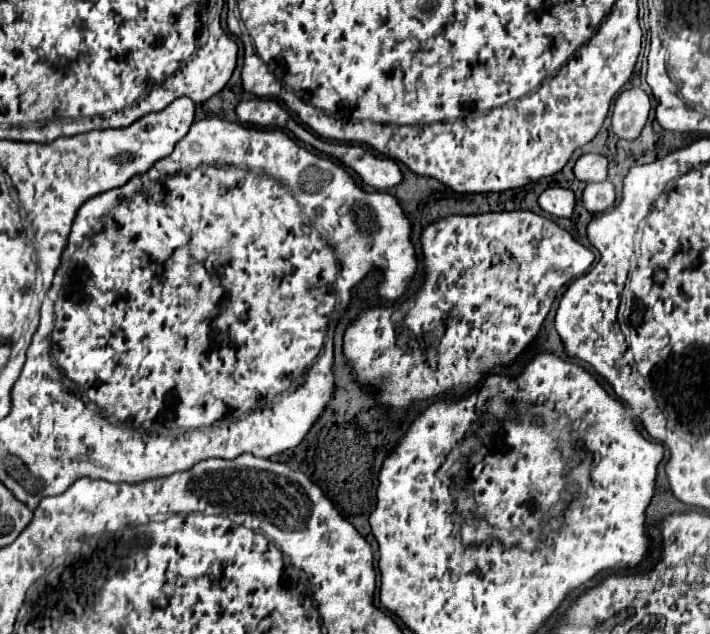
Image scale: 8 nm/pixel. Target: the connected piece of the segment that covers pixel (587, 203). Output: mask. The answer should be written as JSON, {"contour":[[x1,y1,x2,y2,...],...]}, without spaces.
{"contour":[[592,182,592,184,586,184,584,192,582,192,582,202,584,202,584,208,592,214,600,214,600,212,606,212,612,204,614,204,614,186,612,182]]}

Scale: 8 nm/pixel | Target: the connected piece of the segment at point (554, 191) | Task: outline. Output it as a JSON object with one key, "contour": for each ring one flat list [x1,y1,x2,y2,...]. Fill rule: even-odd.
{"contour":[[548,188,540,194,538,204,544,212,560,218,570,218,574,210,574,194,566,188]]}

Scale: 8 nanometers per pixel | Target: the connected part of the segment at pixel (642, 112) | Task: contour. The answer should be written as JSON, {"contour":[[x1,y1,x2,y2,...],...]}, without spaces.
{"contour":[[642,88,624,90,616,102,612,112,612,128,620,138,634,140,642,132,646,118,650,112,650,98]]}

